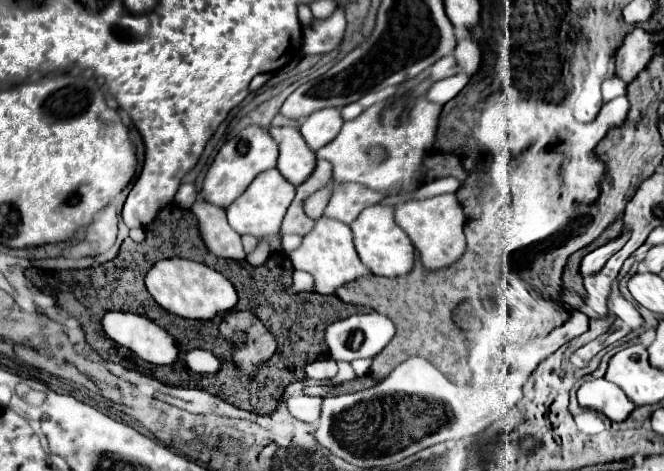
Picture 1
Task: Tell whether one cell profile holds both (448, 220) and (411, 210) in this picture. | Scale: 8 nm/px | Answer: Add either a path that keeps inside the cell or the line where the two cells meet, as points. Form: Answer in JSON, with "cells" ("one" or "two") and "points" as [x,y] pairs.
{"cells":"one","points":[[447,220]]}

